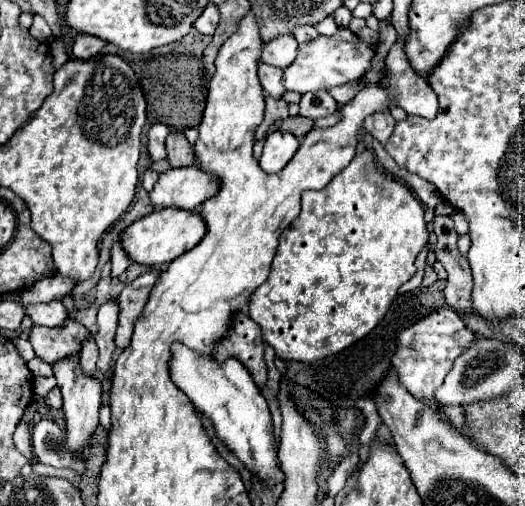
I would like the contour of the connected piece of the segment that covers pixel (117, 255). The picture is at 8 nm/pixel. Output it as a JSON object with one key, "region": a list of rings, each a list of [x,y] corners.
{"region":[[[114,239],[114,245],[112,245],[112,251],[110,251],[110,255],[112,255],[112,277],[120,277],[124,271],[126,271],[126,267],[130,265],[130,261],[128,261],[128,257],[124,255],[124,251],[122,251],[122,247],[120,247],[120,243],[118,243],[118,239]]]}

